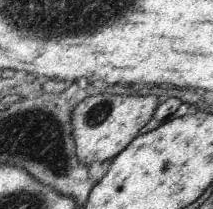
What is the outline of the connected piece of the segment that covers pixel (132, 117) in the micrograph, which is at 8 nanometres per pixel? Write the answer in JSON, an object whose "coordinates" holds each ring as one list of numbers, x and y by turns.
{"coordinates":[[108,92,89,96,72,111,72,141,75,145,76,159,83,165,91,167,93,163,109,161,119,154,148,123,159,105,155,95,114,95]]}

